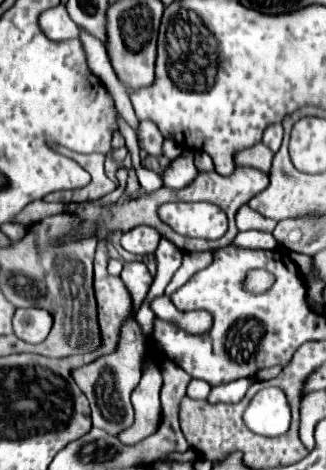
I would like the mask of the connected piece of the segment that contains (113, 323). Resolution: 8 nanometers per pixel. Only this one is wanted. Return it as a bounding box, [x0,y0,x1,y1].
[94,239,132,350]

